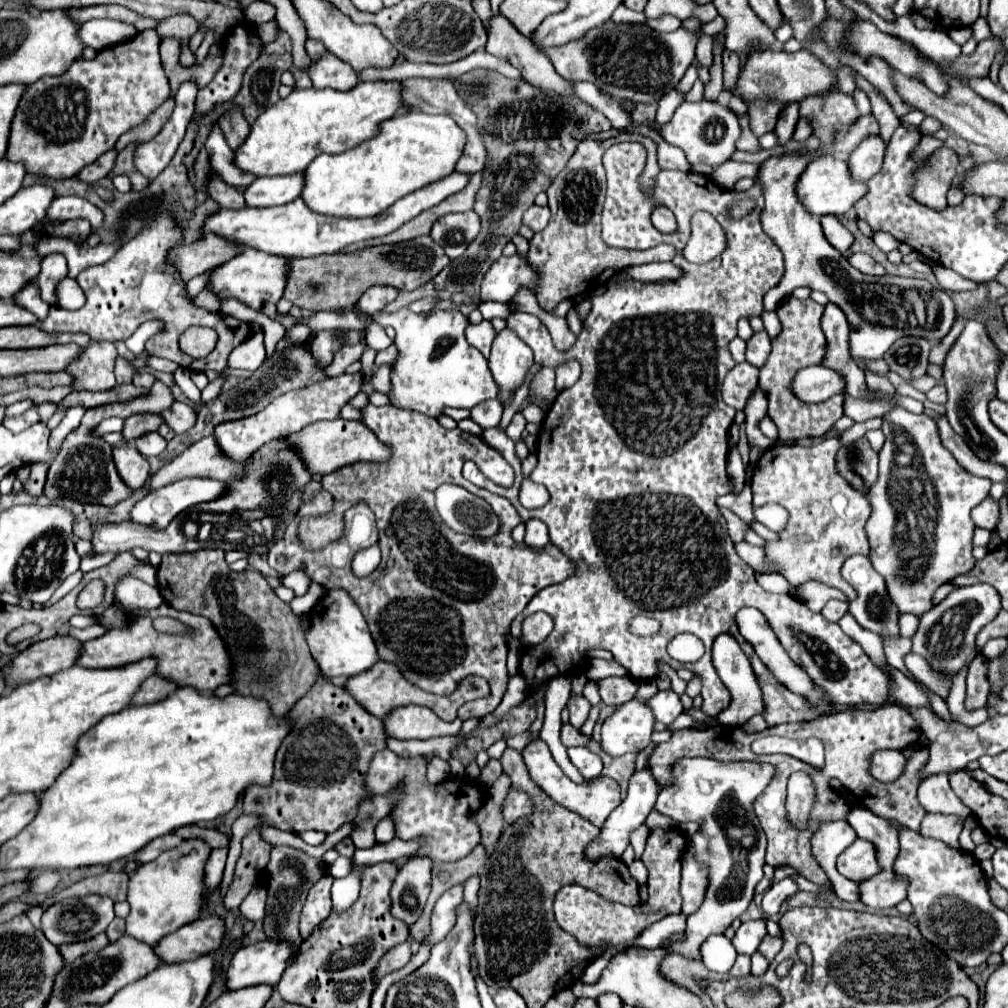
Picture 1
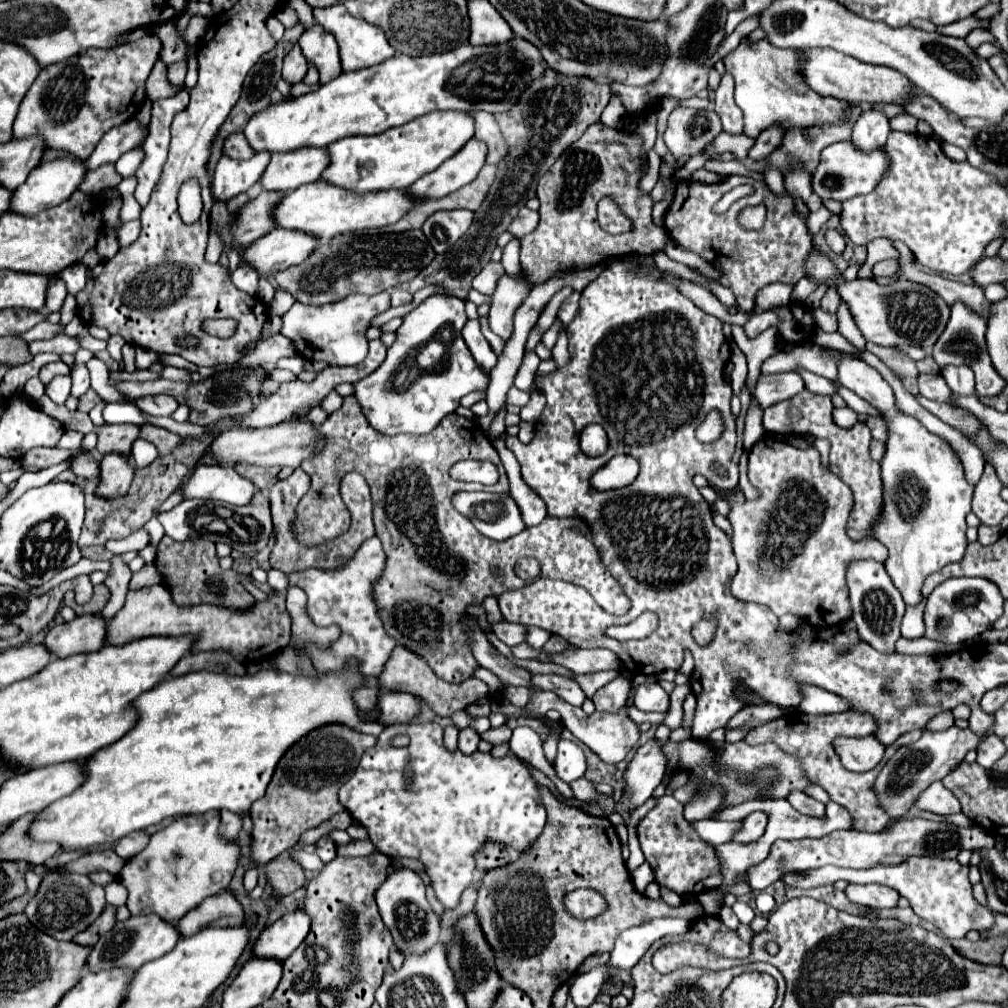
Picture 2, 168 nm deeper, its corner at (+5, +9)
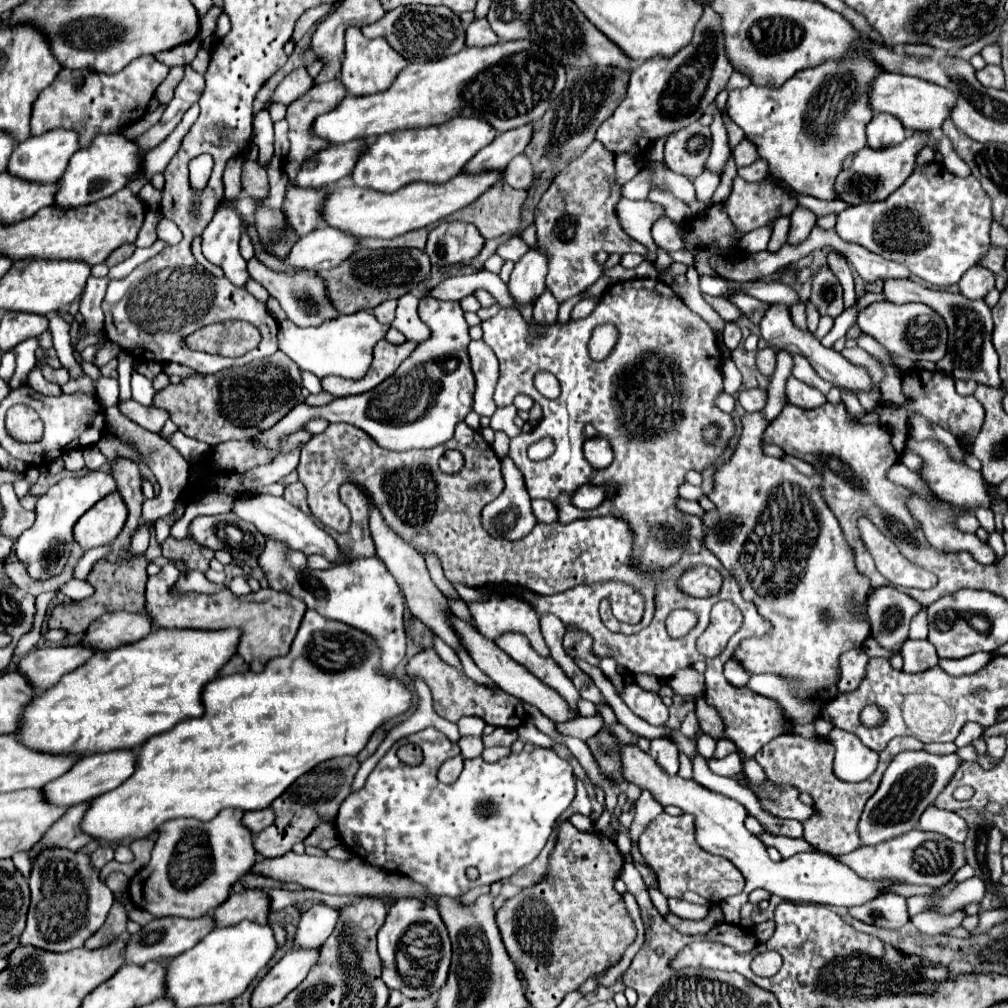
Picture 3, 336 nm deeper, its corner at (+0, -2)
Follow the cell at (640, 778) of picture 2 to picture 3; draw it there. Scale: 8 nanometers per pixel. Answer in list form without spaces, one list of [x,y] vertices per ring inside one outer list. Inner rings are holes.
[[[668,738],[652,740],[652,746],[650,746],[648,754],[658,762],[658,766],[666,774],[674,776],[678,772],[678,748],[672,740],[668,740]]]

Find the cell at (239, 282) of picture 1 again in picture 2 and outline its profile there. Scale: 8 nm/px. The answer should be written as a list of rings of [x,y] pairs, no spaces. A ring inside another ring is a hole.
[[[275,229],[249,245],[243,253],[243,263],[257,269],[263,277],[275,275],[275,271],[303,263],[315,247],[317,237],[311,237],[309,233]]]

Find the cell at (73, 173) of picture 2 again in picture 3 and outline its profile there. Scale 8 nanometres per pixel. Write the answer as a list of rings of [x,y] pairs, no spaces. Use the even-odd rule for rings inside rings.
[[[108,134],[108,136],[96,136],[96,142],[92,142],[90,148],[78,150],[70,162],[64,174],[56,180],[56,194],[54,194],[54,208],[78,208],[92,204],[100,198],[108,198],[124,184],[128,182],[130,176],[140,174],[140,164],[142,164],[142,152],[136,148],[134,142],[124,138],[122,134]]]

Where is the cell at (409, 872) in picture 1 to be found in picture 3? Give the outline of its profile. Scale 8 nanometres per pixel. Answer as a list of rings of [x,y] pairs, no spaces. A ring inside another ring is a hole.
[[[400,898],[400,900],[396,900],[396,902],[388,908],[386,920],[384,920],[384,924],[382,924],[380,932],[378,932],[378,952],[380,952],[380,958],[384,960],[384,982],[388,984],[390,990],[392,990],[392,988],[398,988],[406,998],[422,998],[422,996],[428,996],[428,992],[438,992],[438,990],[444,986],[446,972],[448,972],[446,958],[450,958],[448,940],[446,940],[446,936],[442,936],[442,938],[444,938],[444,952],[442,952],[438,964],[436,964],[436,968],[434,968],[434,972],[432,972],[432,978],[424,978],[422,986],[416,986],[416,988],[410,986],[410,984],[404,980],[404,976],[398,972],[398,966],[396,966],[396,950],[398,950],[398,946],[400,946],[402,936],[404,936],[412,926],[416,926],[416,924],[428,924],[430,928],[434,928],[434,934],[440,934],[440,936],[442,936],[442,934],[448,934],[444,922],[442,922],[442,918],[440,918],[440,914],[438,914],[438,910],[432,908],[432,906],[428,906],[428,904],[424,904],[424,902],[418,900],[418,898]]]

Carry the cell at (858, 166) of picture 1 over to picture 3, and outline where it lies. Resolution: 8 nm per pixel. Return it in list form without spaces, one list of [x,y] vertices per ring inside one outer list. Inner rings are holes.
[[[880,114],[874,116],[866,128],[866,138],[868,138],[868,146],[874,150],[880,148],[888,148],[888,146],[896,146],[906,138],[906,130],[900,124],[900,120],[888,116],[888,114]]]

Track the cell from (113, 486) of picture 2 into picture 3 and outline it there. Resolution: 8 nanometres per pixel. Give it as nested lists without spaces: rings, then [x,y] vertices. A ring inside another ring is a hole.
[[[112,492],[104,496],[104,500],[96,502],[78,522],[76,522],[76,542],[80,542],[86,550],[108,544],[116,540],[128,520],[128,508],[120,496],[120,492]]]

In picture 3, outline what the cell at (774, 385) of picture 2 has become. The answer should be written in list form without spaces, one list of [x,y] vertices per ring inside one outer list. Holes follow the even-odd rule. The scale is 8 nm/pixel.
[[[752,388],[752,390],[742,390],[738,396],[740,404],[744,406],[746,412],[760,412],[762,406],[768,402],[768,392],[762,388]]]

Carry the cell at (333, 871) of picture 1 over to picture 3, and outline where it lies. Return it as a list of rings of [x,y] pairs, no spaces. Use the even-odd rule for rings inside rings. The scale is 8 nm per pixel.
[[[340,756],[320,762],[316,768],[300,776],[282,796],[278,796],[272,802],[272,810],[276,818],[268,828],[264,828],[258,836],[254,836],[256,852],[260,852],[264,858],[284,856],[292,850],[296,842],[304,842],[316,826],[324,824],[326,820],[332,822],[336,818],[340,804],[352,792],[352,782],[358,768],[360,762],[356,756]]]

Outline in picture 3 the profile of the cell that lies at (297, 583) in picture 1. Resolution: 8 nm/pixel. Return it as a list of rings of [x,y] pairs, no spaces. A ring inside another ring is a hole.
[[[306,610],[302,624],[298,628],[298,634],[294,638],[294,644],[290,648],[290,652],[284,658],[276,658],[270,660],[266,664],[266,668],[258,674],[254,672],[246,672],[246,674],[232,674],[232,676],[220,676],[212,682],[208,682],[202,690],[202,702],[204,702],[204,716],[200,718],[186,718],[182,722],[178,722],[172,730],[162,732],[152,736],[148,742],[144,742],[138,750],[136,750],[136,770],[134,774],[122,782],[118,788],[90,800],[90,806],[80,822],[80,830],[88,836],[92,836],[94,840],[106,840],[106,842],[126,842],[126,840],[142,840],[148,838],[150,834],[154,834],[158,830],[160,824],[164,824],[166,820],[172,818],[196,818],[202,822],[212,820],[220,810],[224,808],[238,808],[244,812],[250,810],[264,810],[272,804],[272,800],[276,800],[298,776],[302,776],[304,772],[308,772],[310,768],[314,768],[316,764],[336,758],[336,756],[356,756],[368,742],[368,738],[372,736],[372,732],[382,726],[384,722],[388,722],[390,718],[406,712],[410,708],[410,692],[404,688],[404,684],[394,676],[394,674],[382,674],[378,672],[380,666],[380,650],[376,648],[376,642],[370,636],[364,636],[364,632],[358,632],[352,626],[340,624],[340,622],[332,622],[332,620],[324,620],[318,612]]]

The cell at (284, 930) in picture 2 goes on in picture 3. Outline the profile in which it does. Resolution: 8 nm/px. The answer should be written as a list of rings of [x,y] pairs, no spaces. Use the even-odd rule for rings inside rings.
[[[326,904],[310,906],[302,914],[302,918],[296,926],[296,932],[292,936],[294,948],[308,948],[308,950],[320,948],[324,944],[324,940],[332,934],[336,918],[338,918],[336,908],[330,908]]]

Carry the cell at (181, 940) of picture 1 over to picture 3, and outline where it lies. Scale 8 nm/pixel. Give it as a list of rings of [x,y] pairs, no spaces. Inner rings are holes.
[[[246,890],[242,894],[230,894],[228,900],[214,910],[212,920],[216,922],[216,928],[226,928],[242,920],[266,924],[268,908],[270,900],[266,894],[262,894],[262,890]]]

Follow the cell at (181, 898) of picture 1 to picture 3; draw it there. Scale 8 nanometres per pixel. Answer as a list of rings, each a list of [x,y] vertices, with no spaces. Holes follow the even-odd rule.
[[[224,810],[220,812],[220,816],[216,816],[216,820],[210,820],[208,824],[200,824],[200,820],[168,820],[168,824],[164,824],[164,828],[160,828],[158,832],[152,860],[128,882],[128,896],[132,904],[138,902],[136,906],[152,912],[154,918],[200,918],[212,914],[214,908],[228,898],[228,894],[232,892],[232,884],[246,876],[252,870],[252,864],[256,864],[258,860],[258,854],[252,846],[252,834],[240,824],[242,814],[244,812]]]

